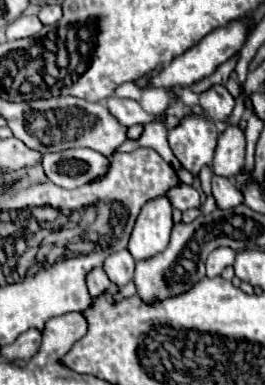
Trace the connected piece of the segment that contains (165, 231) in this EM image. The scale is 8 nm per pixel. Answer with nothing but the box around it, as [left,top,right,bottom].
[128,195,172,261]

